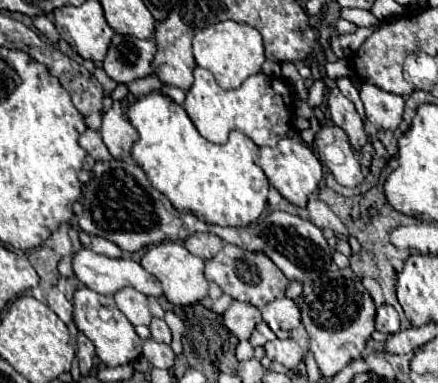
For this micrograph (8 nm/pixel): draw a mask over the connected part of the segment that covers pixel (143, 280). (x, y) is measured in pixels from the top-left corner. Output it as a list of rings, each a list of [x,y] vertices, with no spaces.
[[[80,248],[74,256],[72,256],[72,268],[74,268],[74,276],[88,286],[90,290],[98,292],[98,294],[116,294],[118,290],[132,286],[138,292],[146,294],[146,296],[162,296],[162,288],[158,288],[158,280],[154,280],[154,276],[150,276],[138,262],[130,260],[130,258],[108,258],[102,254],[92,252],[90,248]]]

